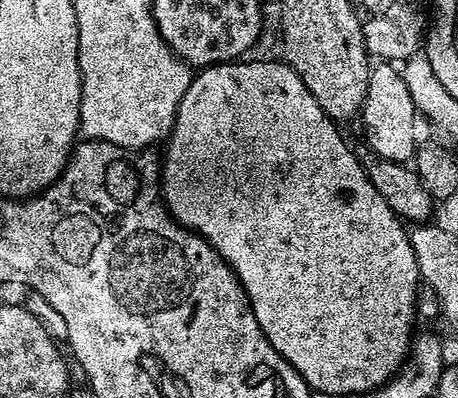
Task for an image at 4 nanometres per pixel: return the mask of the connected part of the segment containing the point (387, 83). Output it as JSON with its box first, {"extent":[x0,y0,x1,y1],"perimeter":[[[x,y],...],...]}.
{"extent":[362,61,418,164],"perimeter":[[[380,61],[368,72],[368,88],[362,108],[365,139],[363,142],[379,159],[407,164],[415,156],[418,146],[418,138],[416,139],[418,112],[414,105],[414,97],[410,97],[410,89],[406,89],[403,74],[392,67],[395,66],[391,62]]]}

